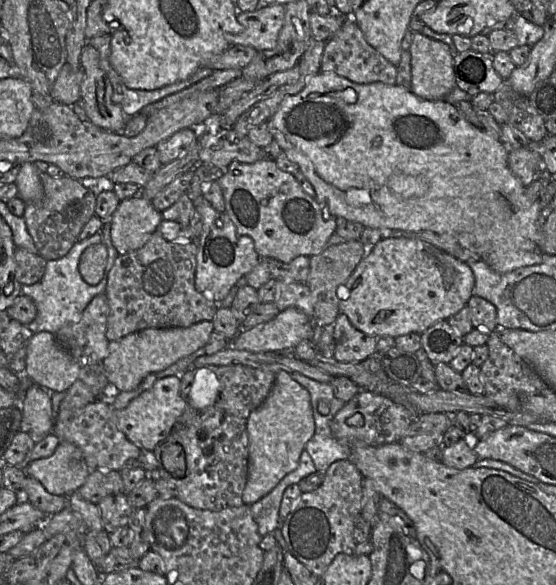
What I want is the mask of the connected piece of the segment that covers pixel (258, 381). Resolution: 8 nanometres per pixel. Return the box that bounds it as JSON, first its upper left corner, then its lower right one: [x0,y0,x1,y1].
[153,365,276,511]

